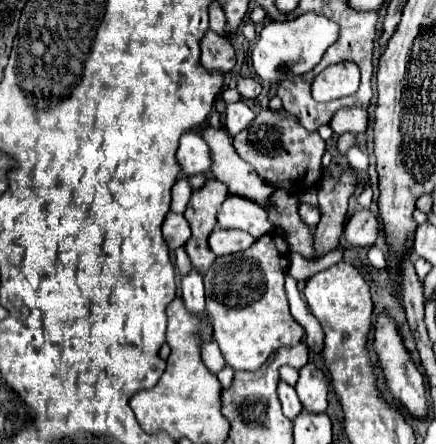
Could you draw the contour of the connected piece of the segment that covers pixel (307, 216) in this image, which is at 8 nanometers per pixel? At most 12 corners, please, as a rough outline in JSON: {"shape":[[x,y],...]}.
{"shape":[[300,204],[298,214],[308,226],[318,224],[320,212],[308,204]]}

